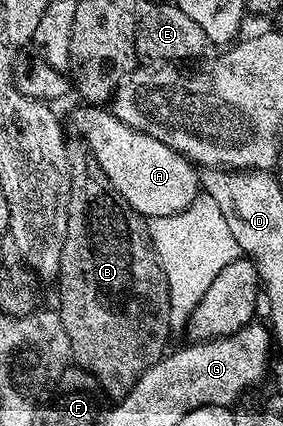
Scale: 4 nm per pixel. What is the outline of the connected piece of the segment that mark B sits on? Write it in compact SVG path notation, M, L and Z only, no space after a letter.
M96 161L88 162L76 164L73 173L69 216L67 217L67 237L65 238L65 245L61 254L61 273L59 276L59 284L61 283L61 307L59 306L59 314L63 321L63 329L67 329L69 353L72 362L85 371L90 371L97 378L99 385L106 395L109 396L110 400L120 401L133 392L133 387L143 377L143 373L147 373L147 369L151 369L151 365L155 365L166 354L167 348L170 346L170 344L168 345L169 331L171 332L173 327L173 322L171 321L173 303L169 299L169 279L165 276L165 270L161 268L161 262L153 248L153 242L149 236L149 224L145 216L140 215L122 197L119 189L115 189L115 185L111 185L107 173L103 173L103 169Z

